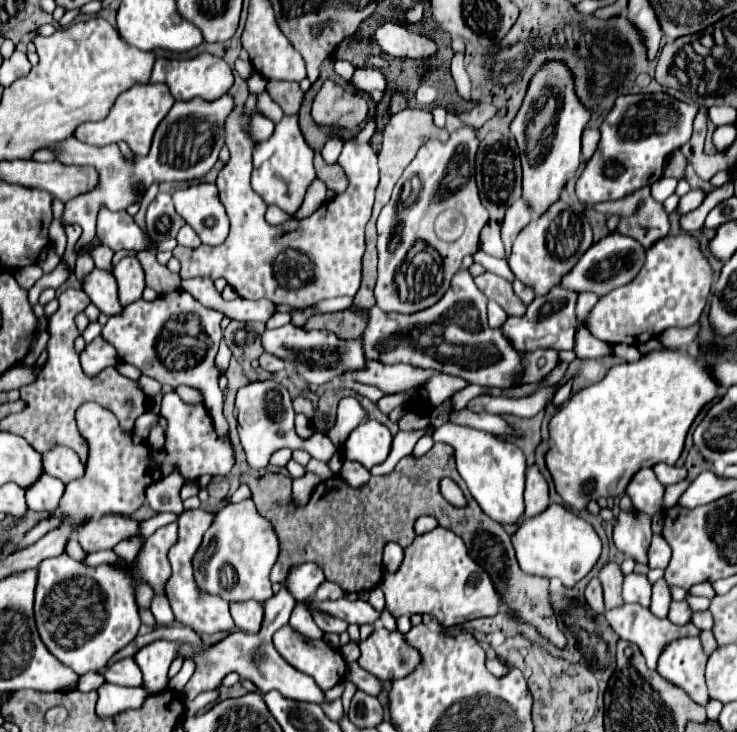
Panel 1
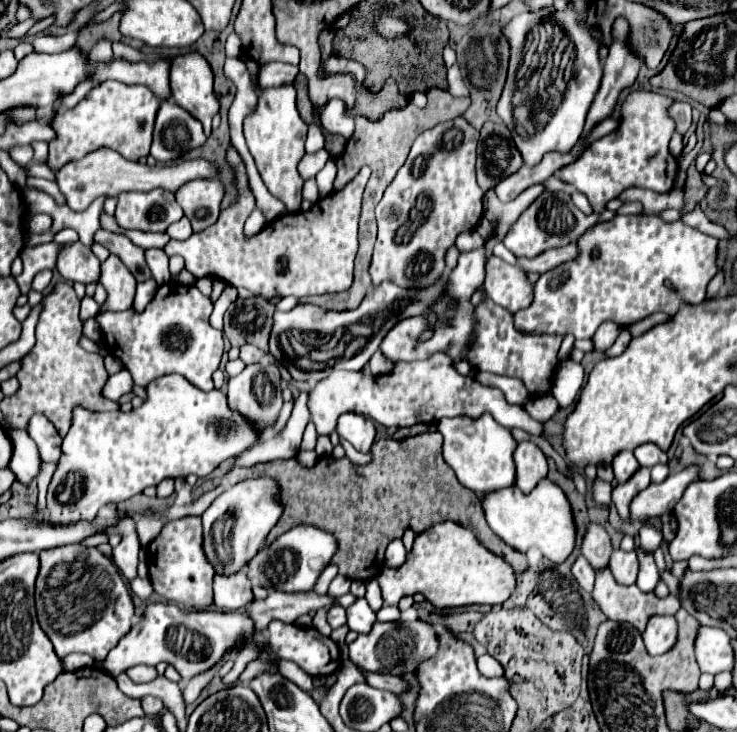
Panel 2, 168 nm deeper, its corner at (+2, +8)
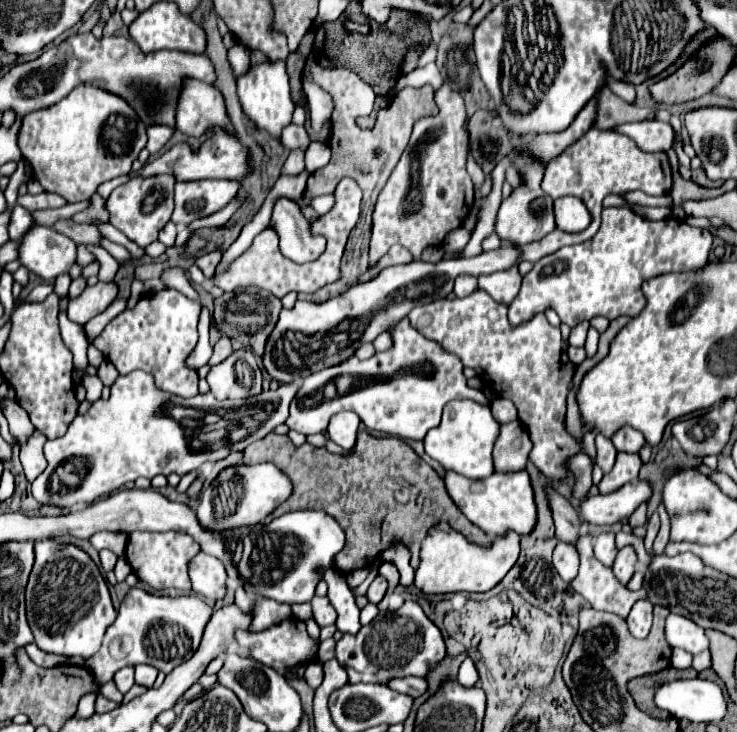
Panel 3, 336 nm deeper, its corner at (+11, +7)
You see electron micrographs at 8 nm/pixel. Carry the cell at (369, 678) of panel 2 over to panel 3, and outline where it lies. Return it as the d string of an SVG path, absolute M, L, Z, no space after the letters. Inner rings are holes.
M396 678L396 680L390 680L388 686L396 692L408 694L408 696L422 696L428 690L426 678Z

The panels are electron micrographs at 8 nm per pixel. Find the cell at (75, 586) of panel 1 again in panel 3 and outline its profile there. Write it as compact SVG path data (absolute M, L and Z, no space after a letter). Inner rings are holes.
M38 540L36 562L26 586L26 616L40 650L90 658L98 652L116 610L98 566L84 550L56 540Z

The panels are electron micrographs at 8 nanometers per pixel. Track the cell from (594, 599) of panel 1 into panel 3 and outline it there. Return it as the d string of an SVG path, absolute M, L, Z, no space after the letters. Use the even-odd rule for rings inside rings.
M558 542L554 548L554 560L552 560L556 572L562 576L564 582L572 580L572 576L576 576L576 568L578 568L578 552L576 546L570 542Z

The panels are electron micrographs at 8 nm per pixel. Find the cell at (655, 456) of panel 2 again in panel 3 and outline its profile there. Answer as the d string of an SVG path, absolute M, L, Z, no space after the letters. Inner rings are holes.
M630 426L618 428L610 440L616 446L616 450L620 450L620 452L640 452L642 444L646 442L644 436L636 428L630 428Z

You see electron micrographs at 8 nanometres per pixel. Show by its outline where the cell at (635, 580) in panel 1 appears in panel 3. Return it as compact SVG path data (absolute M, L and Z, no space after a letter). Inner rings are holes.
M602 532L596 536L594 542L594 556L606 564L612 566L612 556L616 556L616 546L614 546L614 532Z

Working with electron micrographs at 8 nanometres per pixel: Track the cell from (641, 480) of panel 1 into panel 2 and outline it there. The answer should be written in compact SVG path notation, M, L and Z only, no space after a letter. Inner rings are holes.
M621 451L621 455L617 455L617 459L613 459L613 473L619 483L629 481L639 469L641 469L641 465L637 463L637 459L631 451Z

